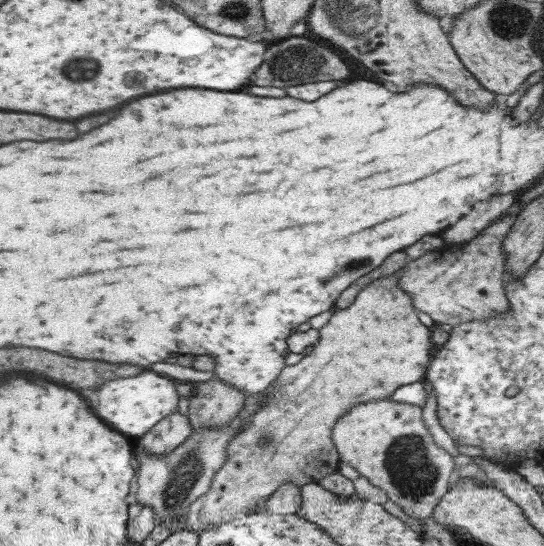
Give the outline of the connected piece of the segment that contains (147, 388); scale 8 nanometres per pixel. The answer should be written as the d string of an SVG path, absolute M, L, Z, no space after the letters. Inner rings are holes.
M151 370L136 377L120 377L106 381L106 384L96 390L96 400L90 402L92 410L104 418L104 422L112 422L116 430L128 436L136 436L138 440L164 420L164 417L172 416L172 413L178 411L178 390L176 390L178 380L171 379L164 375L158 375Z

